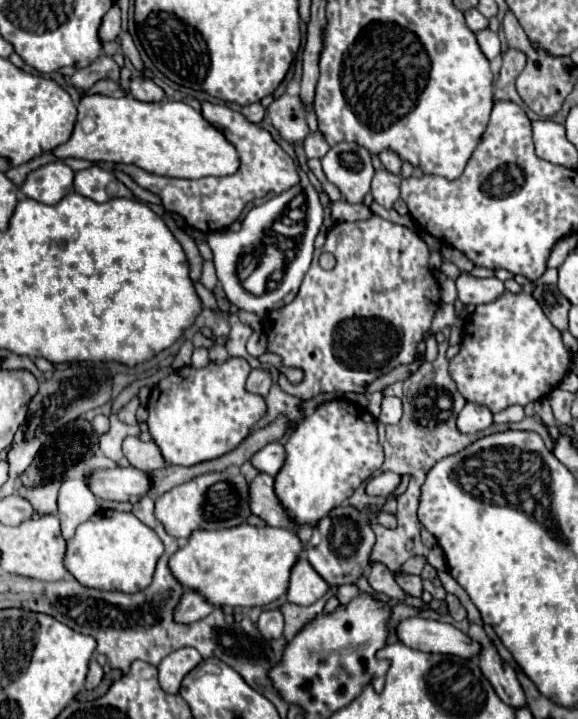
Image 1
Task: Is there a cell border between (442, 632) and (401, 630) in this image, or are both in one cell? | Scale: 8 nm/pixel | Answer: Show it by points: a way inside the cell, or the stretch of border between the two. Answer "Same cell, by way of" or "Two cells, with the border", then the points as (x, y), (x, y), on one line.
Same cell, by way of (443, 638)

